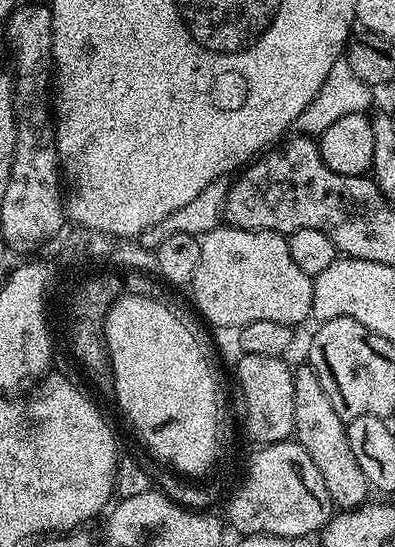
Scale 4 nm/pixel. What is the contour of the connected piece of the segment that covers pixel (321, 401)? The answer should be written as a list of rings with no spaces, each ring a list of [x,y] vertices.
[[[312,371],[309,375],[302,375],[302,379],[295,379],[295,381],[302,381],[302,389],[310,387],[310,391],[296,391],[294,393],[294,421],[296,422],[296,429],[294,432],[295,442],[301,443],[306,449],[306,453],[310,453],[310,457],[314,461],[314,465],[318,465],[318,473],[322,473],[322,481],[326,481],[326,489],[330,493],[333,504],[341,512],[353,511],[356,508],[365,506],[369,502],[370,484],[366,473],[362,473],[358,461],[354,461],[354,449],[350,449],[350,441],[348,440],[348,429],[345,420],[340,420],[337,404],[330,401],[330,397],[326,397],[324,390],[319,387],[317,391],[312,389],[314,383],[320,383],[318,377]]]

